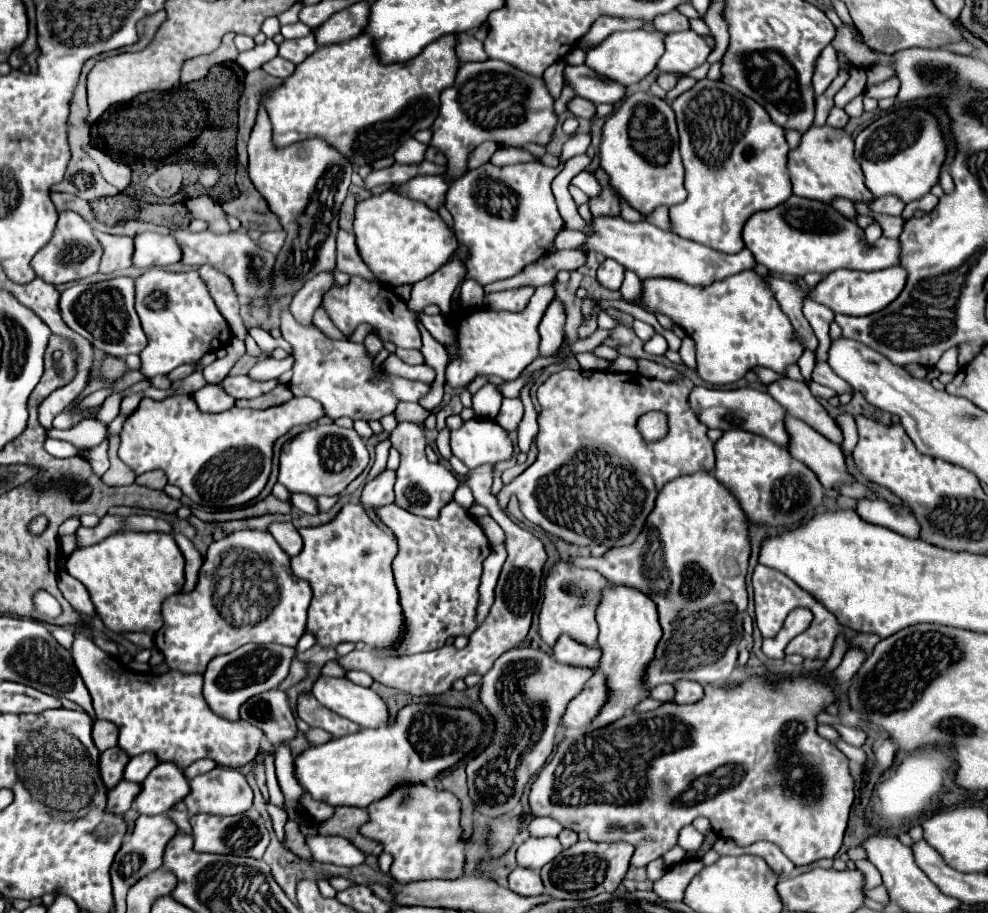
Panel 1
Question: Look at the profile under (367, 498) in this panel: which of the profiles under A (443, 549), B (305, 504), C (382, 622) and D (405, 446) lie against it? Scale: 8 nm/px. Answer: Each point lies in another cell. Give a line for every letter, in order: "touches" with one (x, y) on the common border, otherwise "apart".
A: touches (380, 519)
B: apart
C: touches (371, 518)
D: touches (393, 487)

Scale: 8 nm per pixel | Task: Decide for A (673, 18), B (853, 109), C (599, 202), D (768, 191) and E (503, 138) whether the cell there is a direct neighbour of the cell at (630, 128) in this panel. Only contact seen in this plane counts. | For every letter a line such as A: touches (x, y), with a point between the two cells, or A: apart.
A: apart
B: apart
C: touches (609, 181)
D: touches (680, 157)
E: apart

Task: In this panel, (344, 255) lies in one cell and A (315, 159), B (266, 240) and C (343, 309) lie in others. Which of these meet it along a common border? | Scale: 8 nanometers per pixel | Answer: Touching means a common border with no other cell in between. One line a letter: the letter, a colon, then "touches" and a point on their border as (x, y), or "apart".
A: touches (335, 250)
B: apart
C: touches (362, 278)

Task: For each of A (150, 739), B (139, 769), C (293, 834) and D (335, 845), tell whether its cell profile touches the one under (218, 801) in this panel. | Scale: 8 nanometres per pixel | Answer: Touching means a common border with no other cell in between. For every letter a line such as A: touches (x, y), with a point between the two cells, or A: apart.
A: touches (227, 766)
B: apart
C: apart
D: apart

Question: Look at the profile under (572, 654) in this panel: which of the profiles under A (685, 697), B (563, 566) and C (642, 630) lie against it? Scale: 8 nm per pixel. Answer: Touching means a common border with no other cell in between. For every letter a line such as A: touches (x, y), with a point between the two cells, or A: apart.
A: apart
B: touches (573, 639)
C: touches (601, 655)

